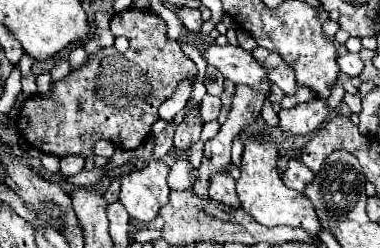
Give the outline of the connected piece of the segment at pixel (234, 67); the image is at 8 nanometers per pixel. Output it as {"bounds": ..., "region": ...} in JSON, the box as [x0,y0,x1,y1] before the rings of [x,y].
{"bounds":[202,43,266,85],"region":[[[210,43],[202,49],[202,57],[208,65],[216,67],[226,79],[232,83],[244,83],[244,85],[258,85],[262,79],[266,79],[264,67],[260,67],[252,53],[244,51],[242,47],[232,45],[216,45]]]}

